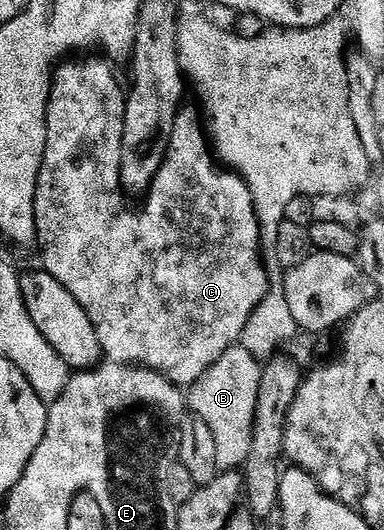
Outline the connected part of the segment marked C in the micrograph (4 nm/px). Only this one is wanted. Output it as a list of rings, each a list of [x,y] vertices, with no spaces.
[[[82,55],[77,59],[63,60],[52,77],[50,102],[46,104],[46,150],[34,196],[34,214],[38,228],[36,245],[37,248],[42,248],[41,268],[48,275],[52,275],[56,283],[64,283],[64,287],[72,291],[76,303],[84,307],[88,319],[92,319],[92,327],[96,327],[96,339],[100,339],[103,354],[109,360],[121,365],[141,365],[143,369],[151,369],[164,375],[173,385],[191,387],[226,351],[241,342],[244,327],[248,327],[248,319],[252,319],[252,313],[256,311],[256,307],[260,307],[264,295],[270,290],[270,275],[266,272],[264,264],[262,232],[258,226],[254,196],[242,177],[216,164],[207,130],[200,120],[199,110],[182,107],[179,108],[178,117],[174,120],[170,147],[166,151],[166,161],[162,165],[162,171],[151,183],[150,192],[145,194],[143,201],[146,202],[143,203],[142,209],[133,209],[126,202],[128,197],[120,179],[122,124],[126,110],[124,85],[114,78],[113,67],[115,66],[109,60],[94,56],[98,55]]]

